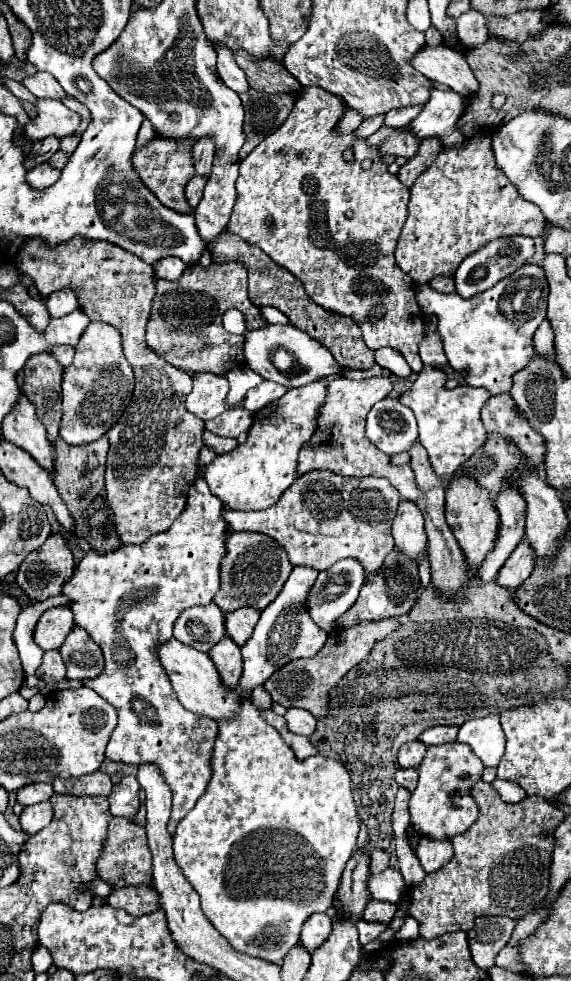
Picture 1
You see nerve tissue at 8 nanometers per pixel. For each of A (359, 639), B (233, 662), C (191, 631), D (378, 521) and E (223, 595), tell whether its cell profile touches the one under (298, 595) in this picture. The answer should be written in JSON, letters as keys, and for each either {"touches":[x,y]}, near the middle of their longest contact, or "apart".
{"A":{"touches":[298,658]},"B":{"touches":[242,666]},"C":"apart","D":{"touches":[307,566]},"E":{"touches":[280,590]}}

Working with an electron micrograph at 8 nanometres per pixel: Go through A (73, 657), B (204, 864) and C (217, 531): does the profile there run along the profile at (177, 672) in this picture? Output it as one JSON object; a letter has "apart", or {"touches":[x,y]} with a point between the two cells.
{"A":"apart","B":{"touches":[233,717]},"C":{"touches":[175,691]}}

